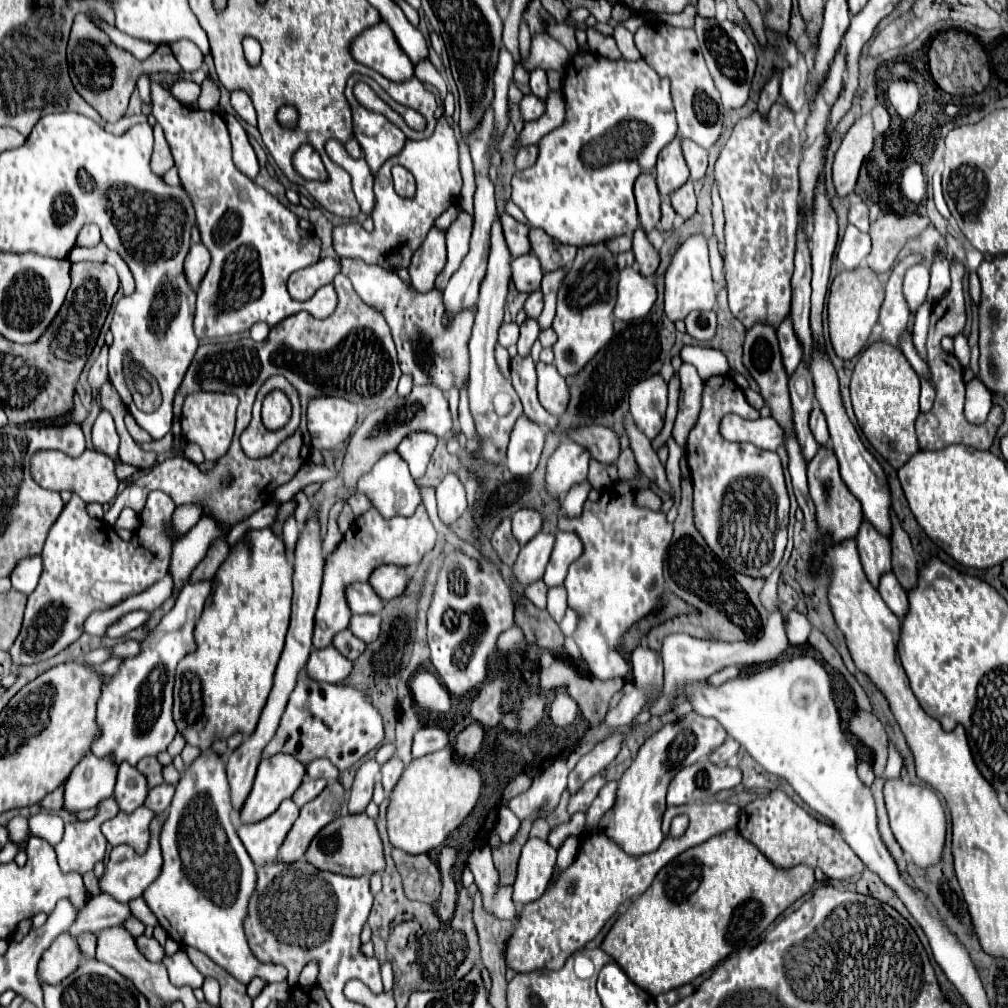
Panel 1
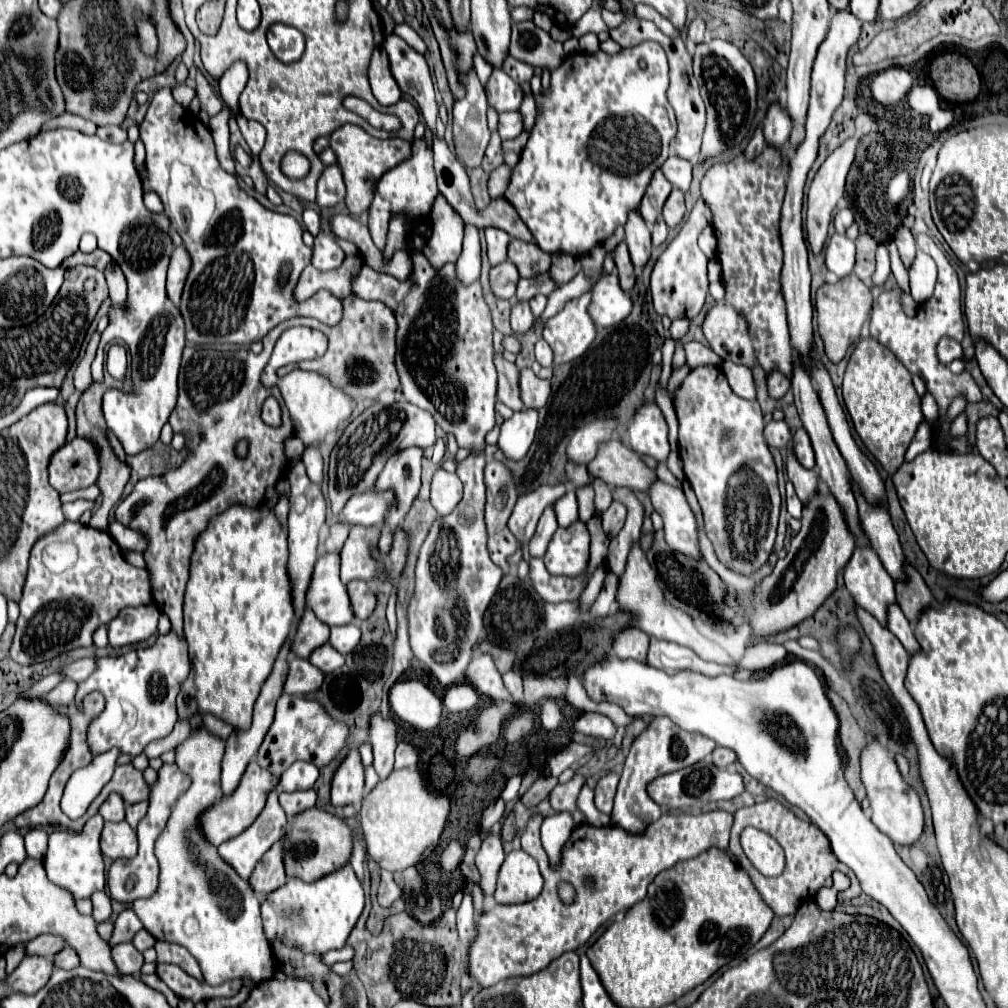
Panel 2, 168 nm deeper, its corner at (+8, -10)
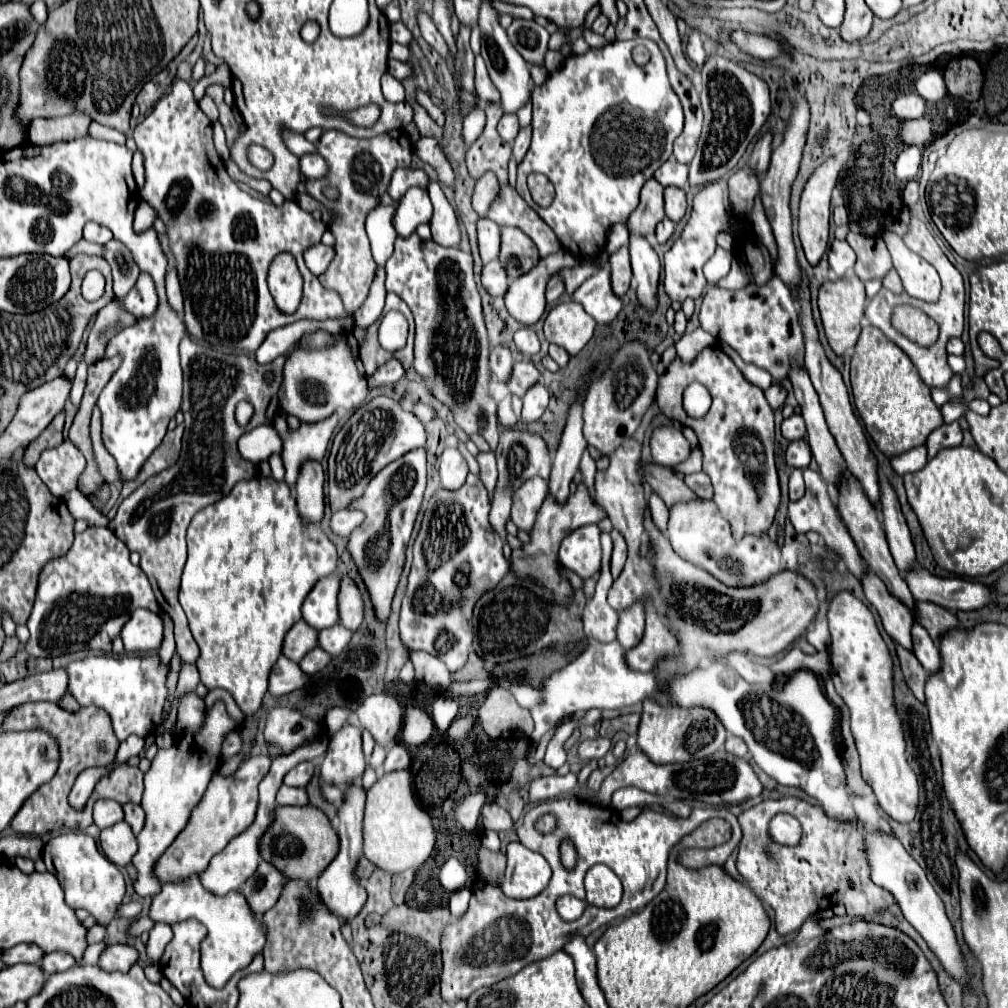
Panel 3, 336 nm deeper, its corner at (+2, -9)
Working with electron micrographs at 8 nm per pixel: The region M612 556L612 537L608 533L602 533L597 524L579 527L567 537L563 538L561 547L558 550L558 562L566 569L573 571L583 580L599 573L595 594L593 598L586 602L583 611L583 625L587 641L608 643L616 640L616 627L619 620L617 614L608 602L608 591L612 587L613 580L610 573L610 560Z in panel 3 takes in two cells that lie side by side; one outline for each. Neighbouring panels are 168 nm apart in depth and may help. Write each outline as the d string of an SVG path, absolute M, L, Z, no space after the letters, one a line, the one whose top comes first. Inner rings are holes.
M597 524L579 527L563 538L558 550L558 562L583 580L600 571L602 547Z
M600 533L602 558L593 598L586 602L583 611L583 625L587 641L608 643L616 640L616 627L619 620L617 614L608 602L608 591L613 580L610 573L612 556L612 537L608 533Z

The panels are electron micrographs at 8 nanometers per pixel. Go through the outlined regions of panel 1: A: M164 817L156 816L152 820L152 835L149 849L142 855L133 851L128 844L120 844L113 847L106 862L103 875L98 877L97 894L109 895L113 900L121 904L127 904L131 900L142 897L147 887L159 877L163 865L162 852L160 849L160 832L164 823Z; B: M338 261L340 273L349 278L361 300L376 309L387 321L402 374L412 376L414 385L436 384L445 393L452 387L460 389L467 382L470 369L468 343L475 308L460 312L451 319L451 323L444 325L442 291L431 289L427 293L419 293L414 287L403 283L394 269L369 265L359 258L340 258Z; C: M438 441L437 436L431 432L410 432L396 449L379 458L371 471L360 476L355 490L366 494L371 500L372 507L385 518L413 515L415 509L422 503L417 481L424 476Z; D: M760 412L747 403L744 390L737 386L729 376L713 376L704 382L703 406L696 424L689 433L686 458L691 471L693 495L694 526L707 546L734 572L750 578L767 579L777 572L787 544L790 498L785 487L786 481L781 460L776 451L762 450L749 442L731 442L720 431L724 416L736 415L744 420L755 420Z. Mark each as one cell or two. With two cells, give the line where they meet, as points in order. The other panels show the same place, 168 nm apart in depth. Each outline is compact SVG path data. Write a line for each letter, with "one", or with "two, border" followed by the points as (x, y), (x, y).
A: one
B: one
C: two, border (395, 449), (406, 463), (409, 473), (417, 480)
D: one

